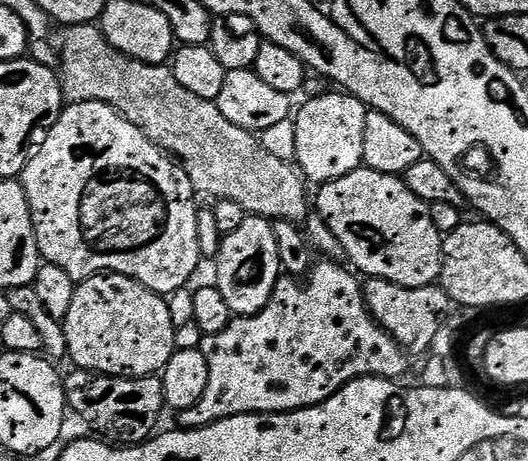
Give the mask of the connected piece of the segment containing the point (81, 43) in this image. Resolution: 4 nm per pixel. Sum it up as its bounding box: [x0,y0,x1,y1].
[59,24,311,225]

